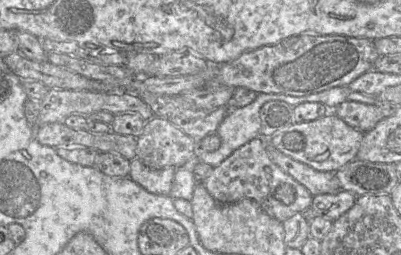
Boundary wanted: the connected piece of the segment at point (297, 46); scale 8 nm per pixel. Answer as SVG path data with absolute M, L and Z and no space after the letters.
M300 34L284 39L276 44L244 52L238 58L216 66L214 79L209 84L231 87L246 87L256 93L279 93L306 96L333 87L347 87L363 73L372 70L379 58L374 40L343 35Z

